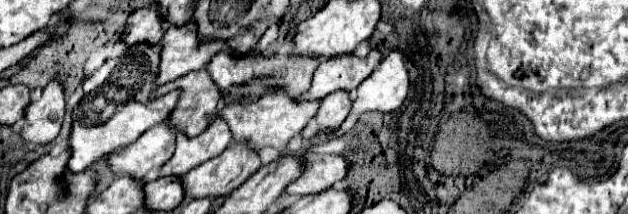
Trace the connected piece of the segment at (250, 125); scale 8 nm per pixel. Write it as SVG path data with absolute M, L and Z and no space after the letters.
M284 92L280 94L268 94L268 96L262 96L258 98L256 102L252 104L228 104L224 106L222 110L218 110L218 116L222 116L232 134L234 134L234 140L250 140L250 144L254 148L266 148L266 146L272 146L276 150L284 148L288 144L288 140L296 134L300 134L300 130L306 128L308 120L312 120L312 116L316 116L316 108L320 108L322 100L312 100L312 102L306 102L306 100L296 100Z

